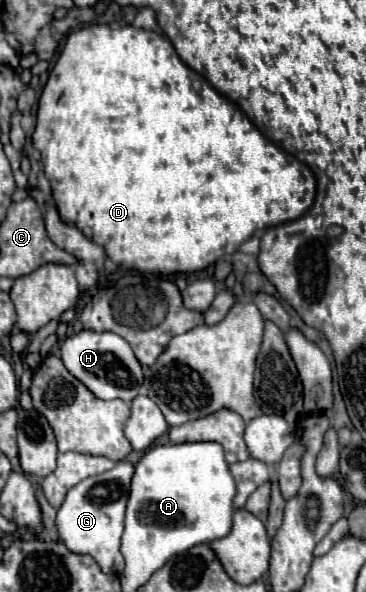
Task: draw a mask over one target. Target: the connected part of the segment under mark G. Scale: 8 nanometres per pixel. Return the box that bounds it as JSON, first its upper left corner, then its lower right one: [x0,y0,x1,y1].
[57,460,135,574]

